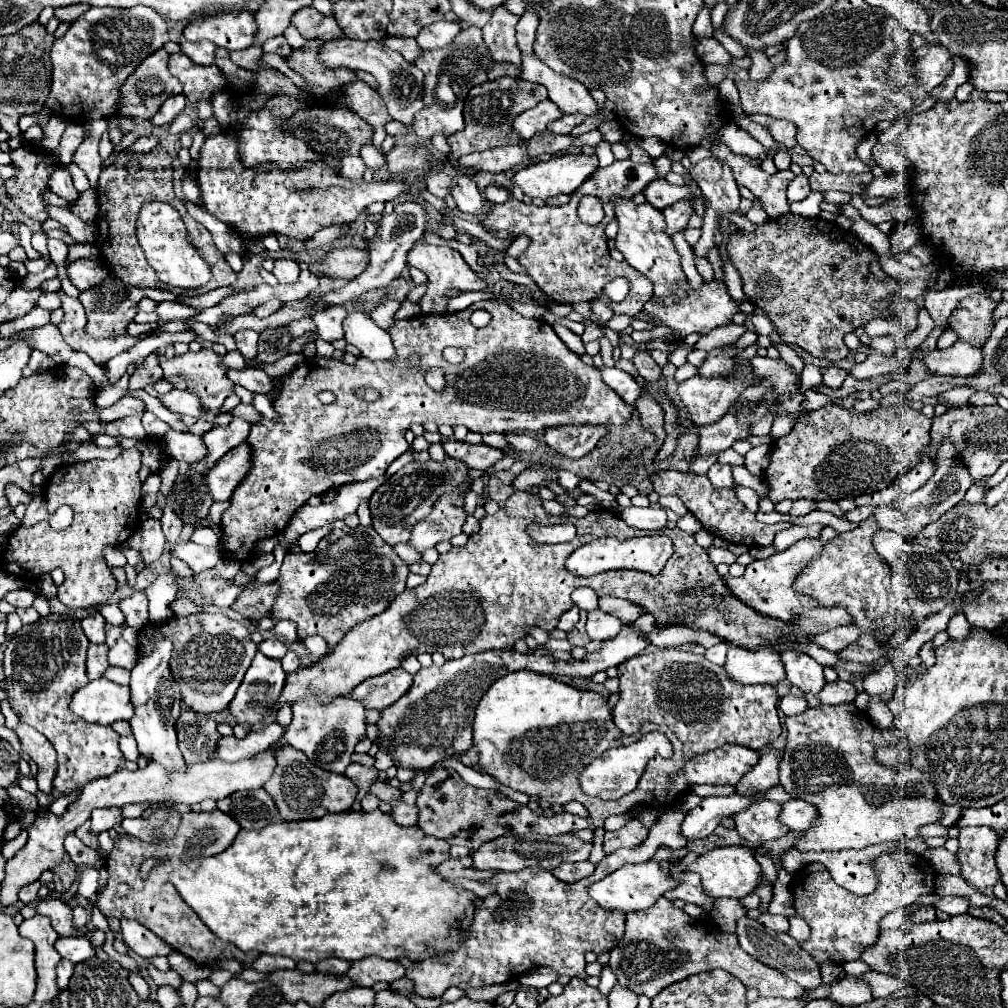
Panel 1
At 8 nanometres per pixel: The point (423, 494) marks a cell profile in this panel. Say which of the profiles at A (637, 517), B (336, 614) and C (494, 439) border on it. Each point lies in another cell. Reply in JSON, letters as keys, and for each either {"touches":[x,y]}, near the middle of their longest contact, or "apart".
{"A":"apart","B":{"touches":[380,536]},"C":"apart"}

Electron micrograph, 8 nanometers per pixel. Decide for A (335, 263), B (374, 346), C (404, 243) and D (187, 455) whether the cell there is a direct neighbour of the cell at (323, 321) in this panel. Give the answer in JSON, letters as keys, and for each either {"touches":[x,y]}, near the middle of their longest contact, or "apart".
{"A":"apart","B":{"touches":[342,323]},"C":{"touches":[334,305]},"D":"apart"}

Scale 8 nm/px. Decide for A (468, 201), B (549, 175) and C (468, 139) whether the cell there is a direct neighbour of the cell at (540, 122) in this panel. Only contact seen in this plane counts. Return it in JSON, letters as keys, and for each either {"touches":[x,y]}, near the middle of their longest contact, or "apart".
{"A":"apart","B":"apart","C":{"touches":[519,114]}}

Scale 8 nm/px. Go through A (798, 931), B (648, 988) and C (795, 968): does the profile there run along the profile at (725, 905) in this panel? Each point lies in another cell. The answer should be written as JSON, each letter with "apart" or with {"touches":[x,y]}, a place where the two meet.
{"A":"apart","B":{"touches":[723,930]},"C":{"touches":[736,923]}}

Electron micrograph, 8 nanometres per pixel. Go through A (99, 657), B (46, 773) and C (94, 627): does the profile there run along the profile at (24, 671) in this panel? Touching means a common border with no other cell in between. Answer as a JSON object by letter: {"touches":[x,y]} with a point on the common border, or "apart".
{"A":{"touches":[85,663]},"B":{"touches":[50,744]},"C":{"touches":[84,632]}}

